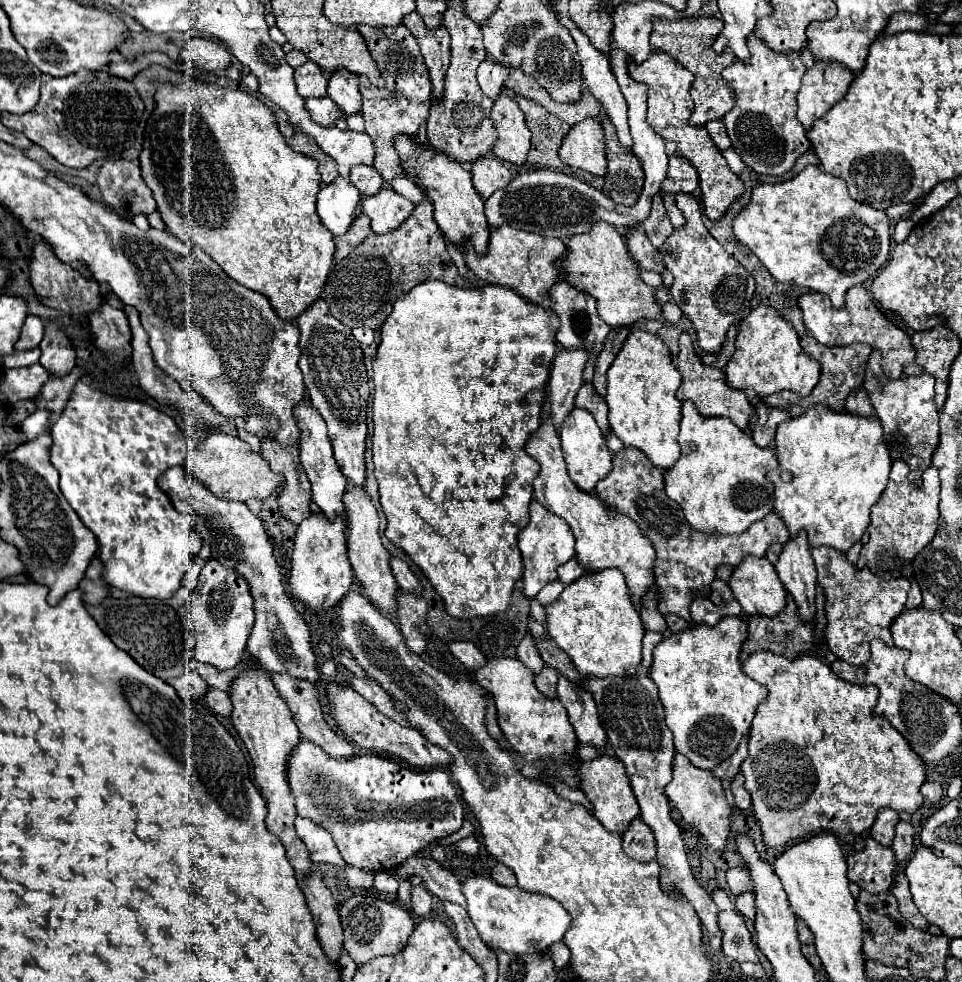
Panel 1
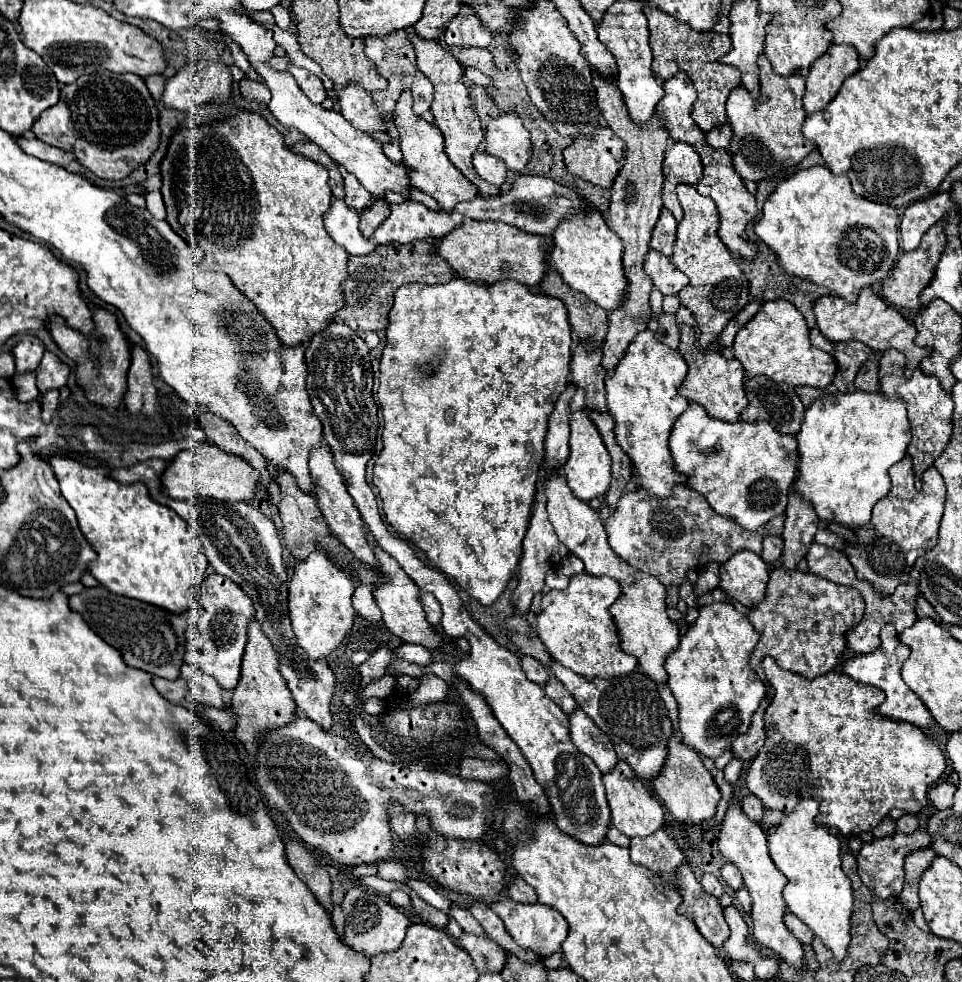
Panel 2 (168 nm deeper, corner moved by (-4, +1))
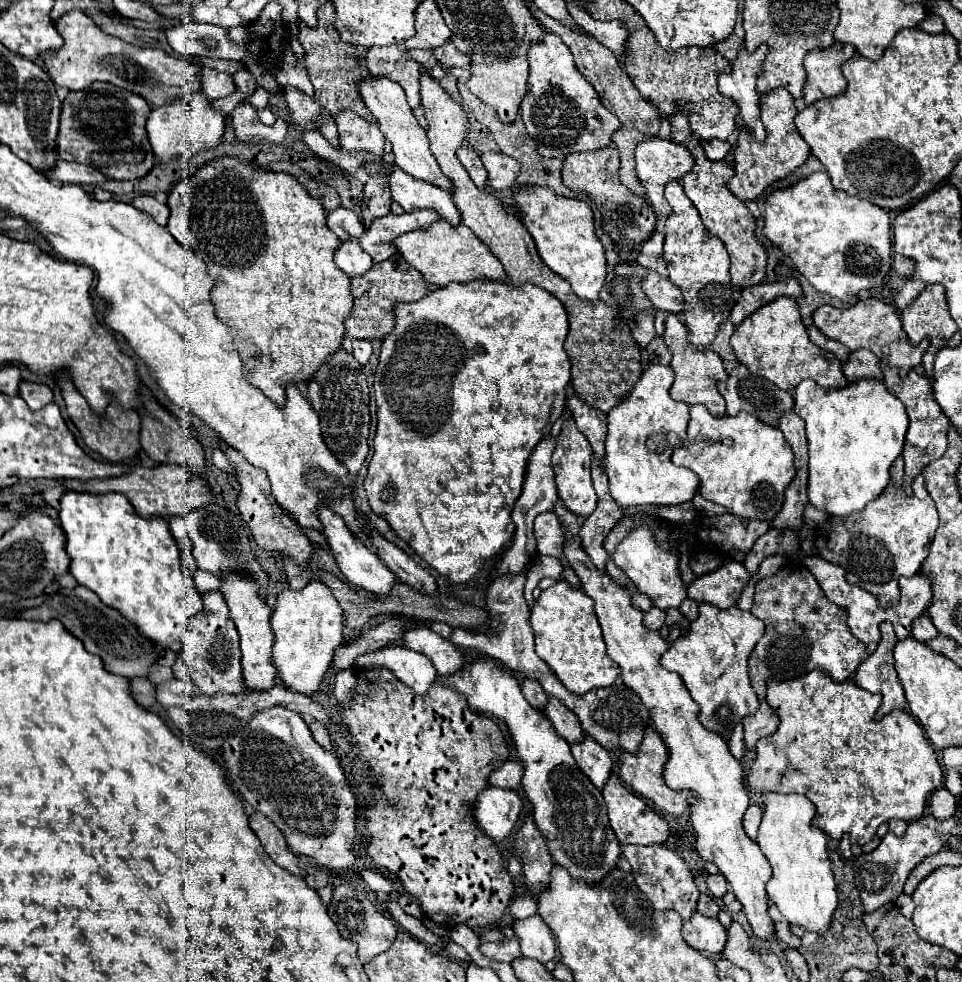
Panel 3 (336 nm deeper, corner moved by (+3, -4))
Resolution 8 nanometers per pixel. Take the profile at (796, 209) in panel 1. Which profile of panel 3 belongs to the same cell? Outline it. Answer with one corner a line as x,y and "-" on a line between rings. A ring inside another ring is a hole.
811,173
791,187
775,189
765,201
765,237
791,257
795,269
821,293
851,303
863,289
881,287
891,271
891,219
885,209
835,189
827,173

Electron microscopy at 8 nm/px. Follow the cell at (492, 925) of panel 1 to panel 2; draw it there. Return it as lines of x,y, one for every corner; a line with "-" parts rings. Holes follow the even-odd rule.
504,898
496,904
492,904
490,908
504,920
506,930
510,932
510,936
514,938
514,942
518,946
534,950
540,958
546,958
546,956
562,950
562,942
568,936
568,922
564,920
564,916
558,910
542,906
542,904
518,904
510,898

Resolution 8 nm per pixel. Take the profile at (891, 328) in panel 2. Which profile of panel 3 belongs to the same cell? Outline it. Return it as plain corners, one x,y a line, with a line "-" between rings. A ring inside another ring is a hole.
865,299
865,301
857,301
853,307
849,309
837,309
833,305
821,305
815,313
813,313
813,325
829,339
835,339
843,345
847,345
851,351
855,349
869,349
873,351
877,357
883,355
883,347
889,347
889,365
891,367
899,367
899,369
915,369
917,365
921,365
921,357
927,351
927,345
911,345
907,333
901,327
901,319
895,311
895,307
891,303
885,303
881,299

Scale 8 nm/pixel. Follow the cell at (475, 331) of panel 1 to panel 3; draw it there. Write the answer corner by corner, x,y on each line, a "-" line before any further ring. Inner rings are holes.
471,281
471,283
449,283
431,291
427,297
413,303
395,303
395,329
383,337
379,367
375,371
375,401
377,401
377,435
373,441
373,459
365,477
365,489
369,489
371,509
383,517
391,529
409,543
409,547
427,561
441,575
453,583
469,583
485,567
487,561
501,555
511,543
515,525
511,521
511,509
521,495
525,465
533,447
551,433
551,425
557,421
565,407
565,385
569,383
569,357
563,349
565,335
569,331
567,313
559,299
535,285
511,287
507,283
493,281

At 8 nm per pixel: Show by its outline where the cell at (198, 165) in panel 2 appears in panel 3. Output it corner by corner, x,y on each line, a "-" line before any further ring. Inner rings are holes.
217,157
209,163
205,163
203,167
199,167
191,177
185,177
181,181
177,181
177,185
173,187
173,191
167,197
167,205
171,209
169,221
167,221
167,231
171,235
177,237
179,243
183,243
187,249
191,249
197,257
201,257
207,265
207,273
215,279
215,285
211,289
211,299
215,305
215,311
219,313
219,319
223,319
223,323
227,323
235,337
239,339
251,339
251,341
241,341
241,349
243,349
243,359
247,365
247,377
249,381
259,387
271,401
275,401
277,405
285,403
285,383
305,383
317,367
321,367
327,357
333,353
333,349
341,347
343,341
343,319
347,317
347,313
351,311
353,305
353,297
349,293
349,277
335,265
333,255
335,249
339,245
339,239
335,237
335,233
327,227
327,215
321,203
321,197
313,197
309,195
309,191
289,173
283,171
269,171
269,169
261,169
255,167
253,163
243,163
239,157
-
253,355
259,355
259,359
253,363

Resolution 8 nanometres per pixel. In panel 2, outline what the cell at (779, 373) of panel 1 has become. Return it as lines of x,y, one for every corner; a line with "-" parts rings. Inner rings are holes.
770,300
760,306
756,316
736,334
734,356
742,362
746,376
764,374
776,382
796,386
814,386
824,390
836,376
836,360
810,344
810,330
794,304
788,300

